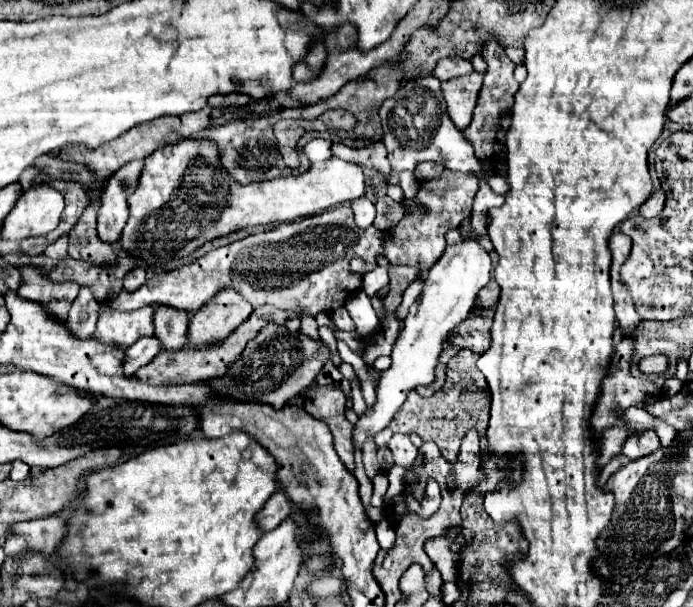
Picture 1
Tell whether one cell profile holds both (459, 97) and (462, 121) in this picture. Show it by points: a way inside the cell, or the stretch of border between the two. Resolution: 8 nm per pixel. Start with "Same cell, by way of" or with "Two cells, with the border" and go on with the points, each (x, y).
Same cell, by way of (461, 109)

